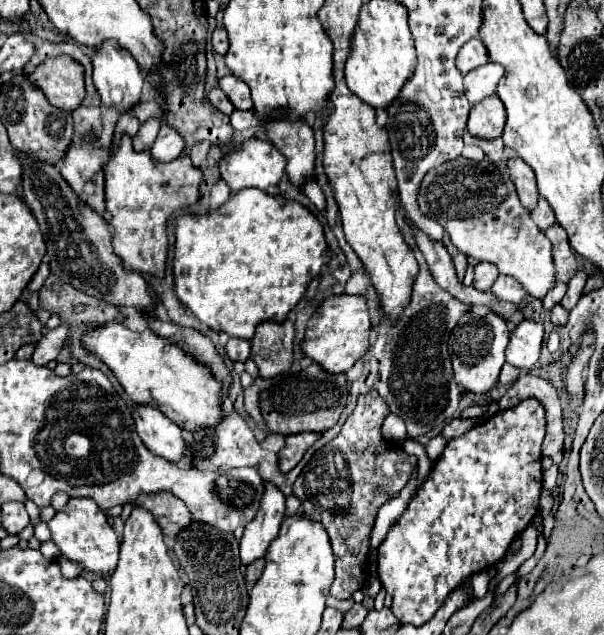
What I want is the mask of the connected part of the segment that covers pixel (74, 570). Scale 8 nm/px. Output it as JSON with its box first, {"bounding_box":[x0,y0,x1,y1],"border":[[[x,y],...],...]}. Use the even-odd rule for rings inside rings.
{"bounding_box":[58,556,84,576],"border":[[[62,556],[58,562],[60,562],[60,566],[62,566],[64,576],[78,576],[78,574],[82,574],[82,572],[84,572],[84,568],[82,568],[80,564],[76,564],[76,562],[68,560],[66,556]]]}

